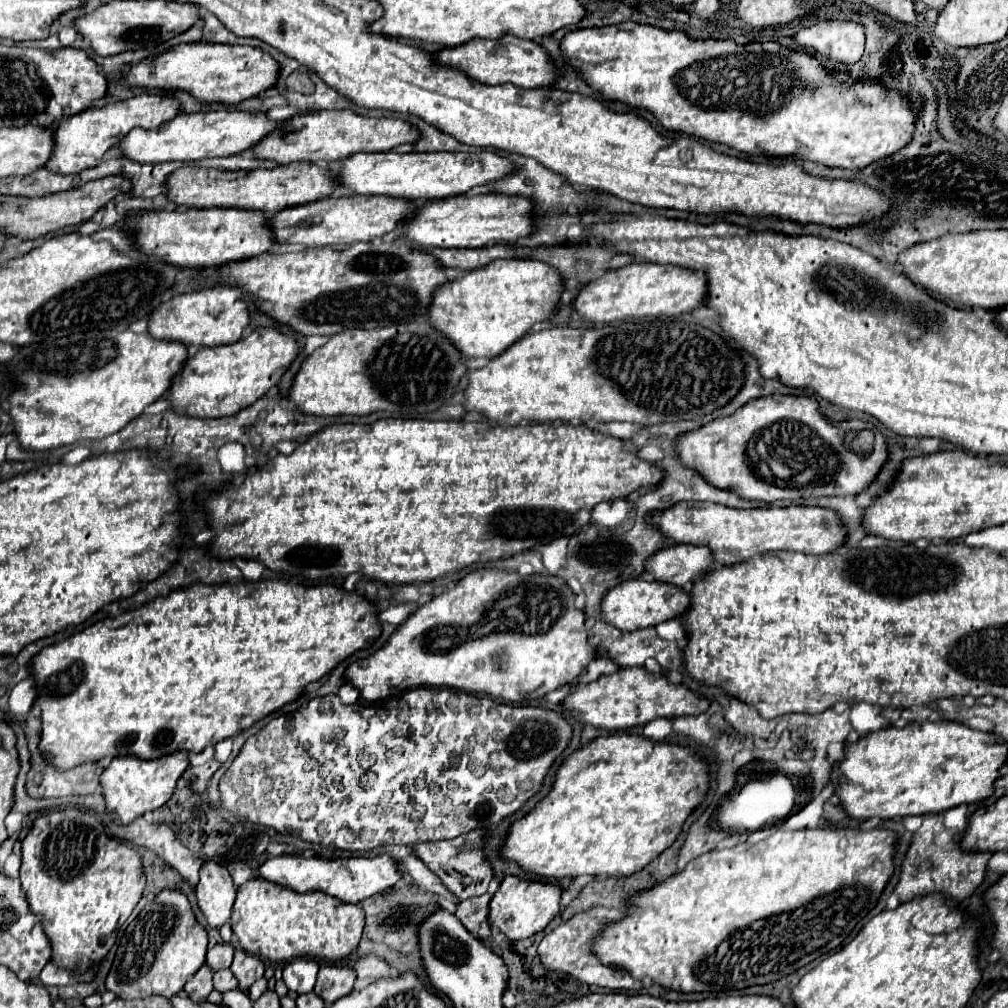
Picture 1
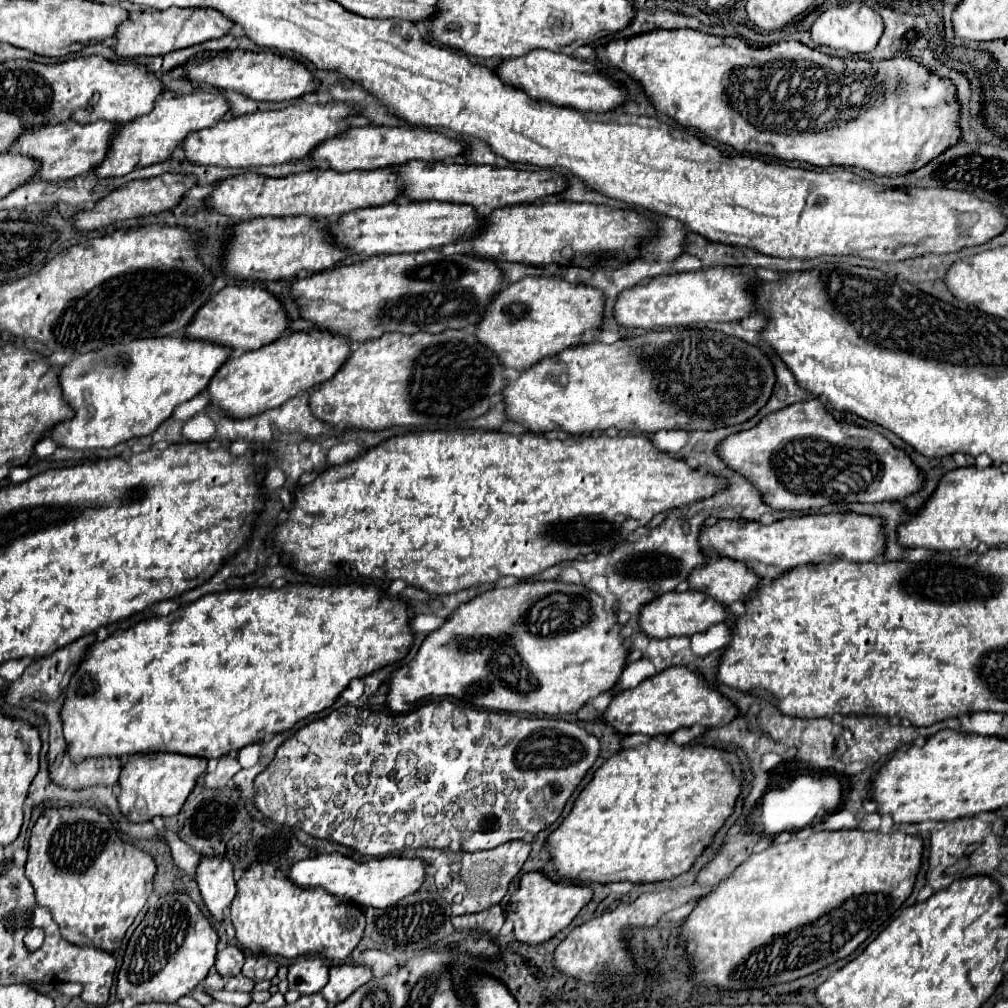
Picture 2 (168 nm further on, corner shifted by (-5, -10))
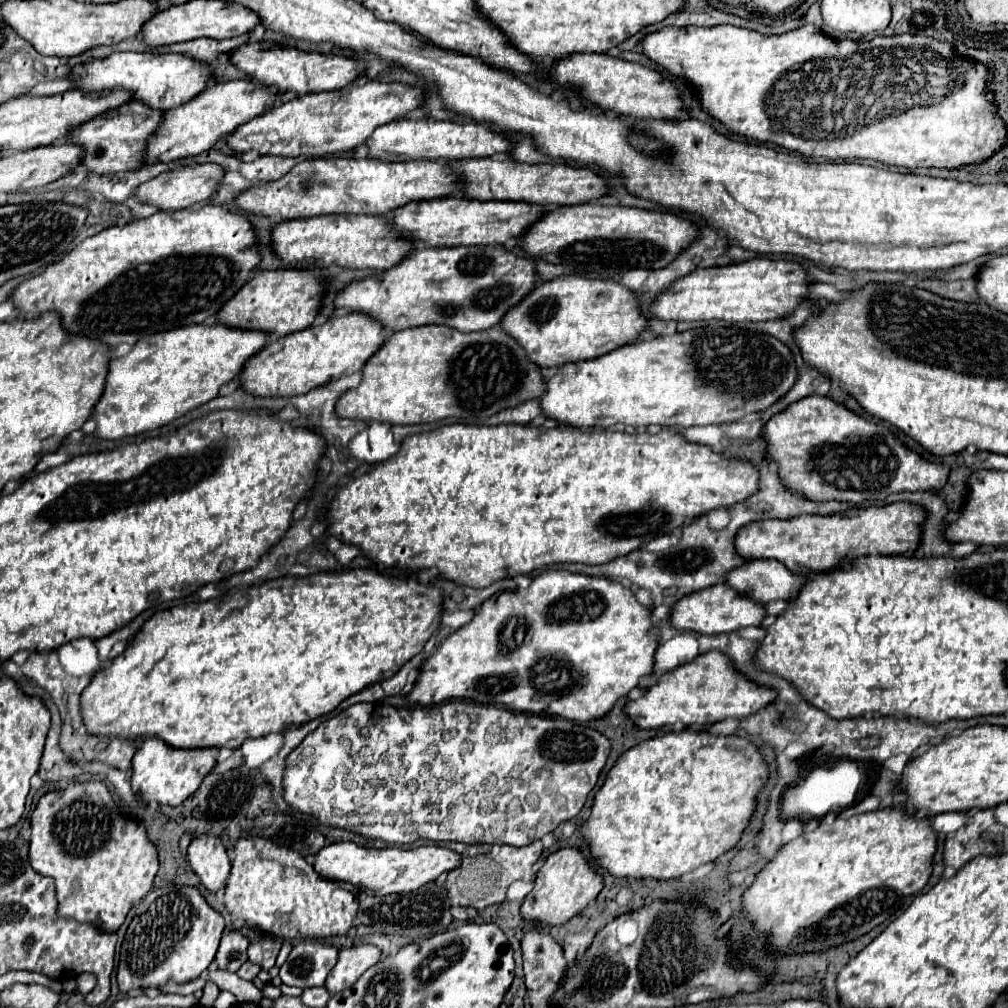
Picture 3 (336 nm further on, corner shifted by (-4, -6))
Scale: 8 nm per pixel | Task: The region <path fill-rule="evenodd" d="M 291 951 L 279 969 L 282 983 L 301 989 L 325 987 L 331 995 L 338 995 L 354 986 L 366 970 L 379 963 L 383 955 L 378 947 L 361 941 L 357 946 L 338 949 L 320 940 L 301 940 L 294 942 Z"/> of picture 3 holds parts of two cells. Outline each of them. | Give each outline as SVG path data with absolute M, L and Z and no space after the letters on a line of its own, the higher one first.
M301 940L294 942L291 951L279 969L282 983L301 989L325 987L339 949L320 940Z
M358 942L357 946L339 949L336 965L328 973L325 988L331 995L345 992L356 984L366 970L379 963L382 953L370 943Z

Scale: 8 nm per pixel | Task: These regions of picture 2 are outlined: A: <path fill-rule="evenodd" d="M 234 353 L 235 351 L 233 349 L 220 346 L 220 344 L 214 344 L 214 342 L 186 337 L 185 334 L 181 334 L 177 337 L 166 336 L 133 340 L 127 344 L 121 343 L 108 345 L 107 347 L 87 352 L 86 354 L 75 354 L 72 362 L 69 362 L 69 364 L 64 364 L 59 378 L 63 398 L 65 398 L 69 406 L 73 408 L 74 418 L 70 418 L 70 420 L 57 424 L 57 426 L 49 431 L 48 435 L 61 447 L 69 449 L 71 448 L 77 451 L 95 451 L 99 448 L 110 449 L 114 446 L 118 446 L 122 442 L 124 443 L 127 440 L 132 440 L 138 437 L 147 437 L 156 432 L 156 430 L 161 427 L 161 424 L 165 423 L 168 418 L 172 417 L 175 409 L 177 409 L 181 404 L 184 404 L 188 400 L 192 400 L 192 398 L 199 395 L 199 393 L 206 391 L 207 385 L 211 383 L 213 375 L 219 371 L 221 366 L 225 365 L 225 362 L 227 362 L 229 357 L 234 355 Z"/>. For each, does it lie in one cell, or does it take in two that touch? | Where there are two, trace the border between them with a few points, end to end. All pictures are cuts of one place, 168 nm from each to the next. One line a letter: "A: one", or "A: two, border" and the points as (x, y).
A: one

